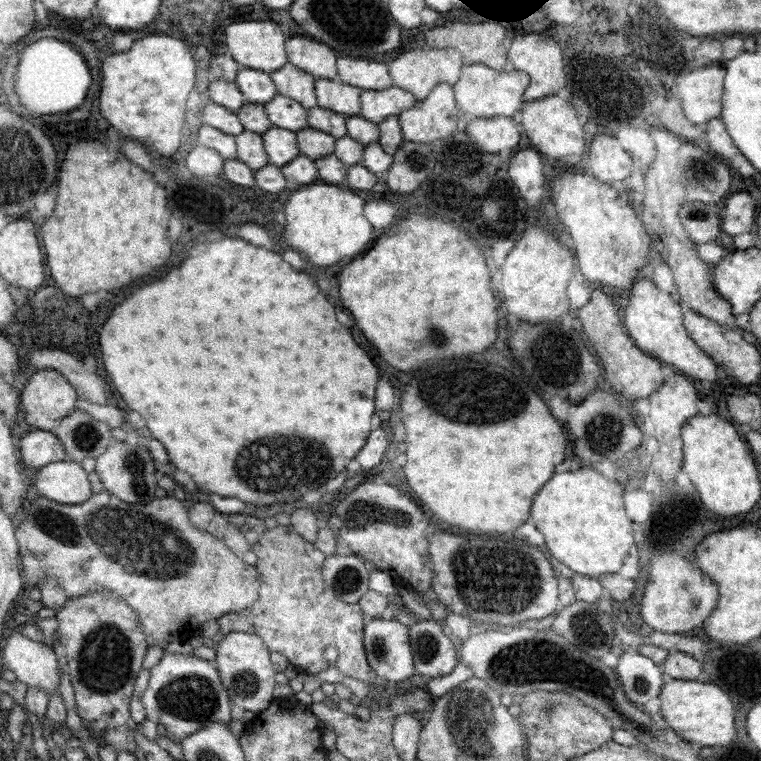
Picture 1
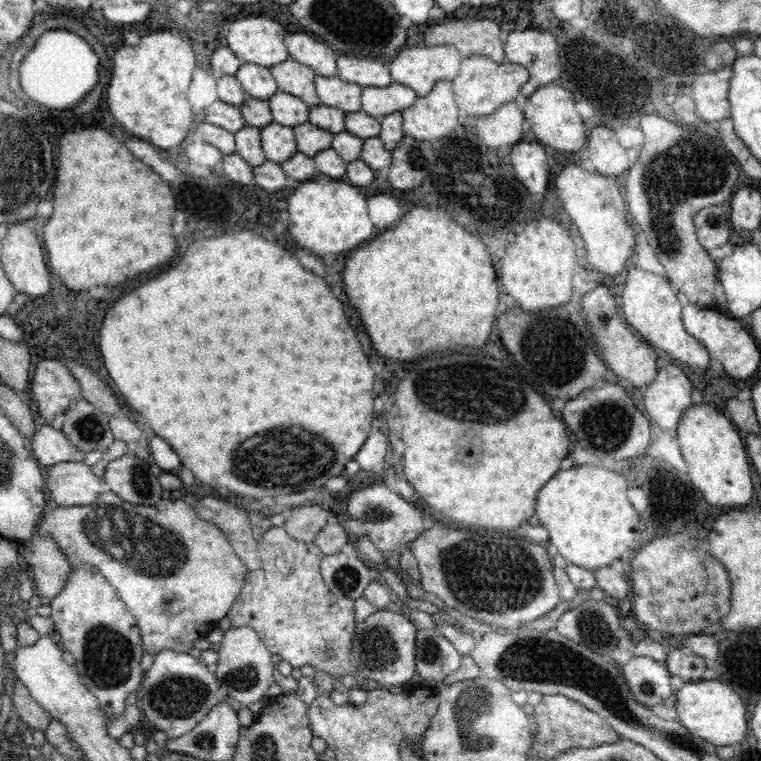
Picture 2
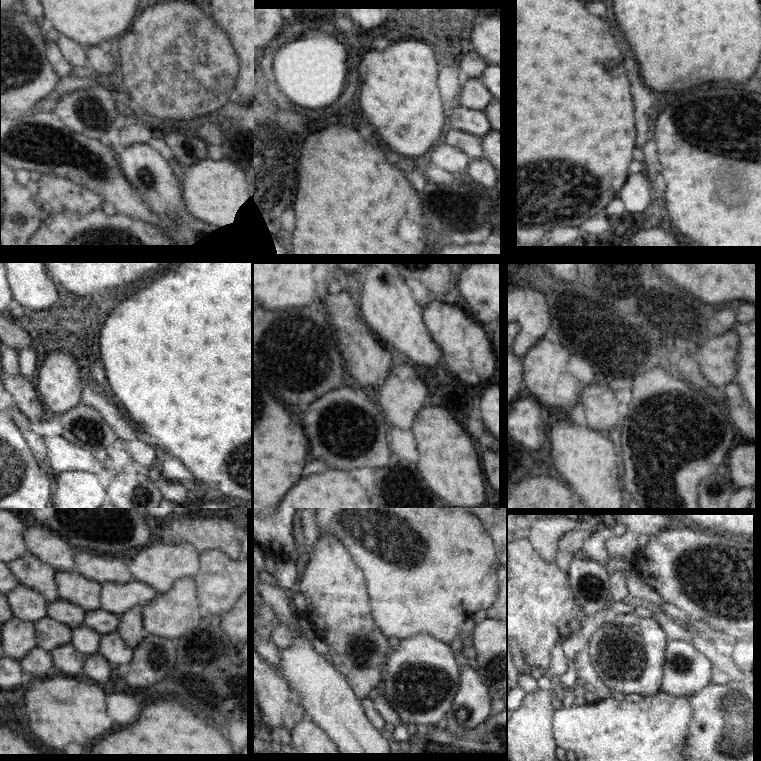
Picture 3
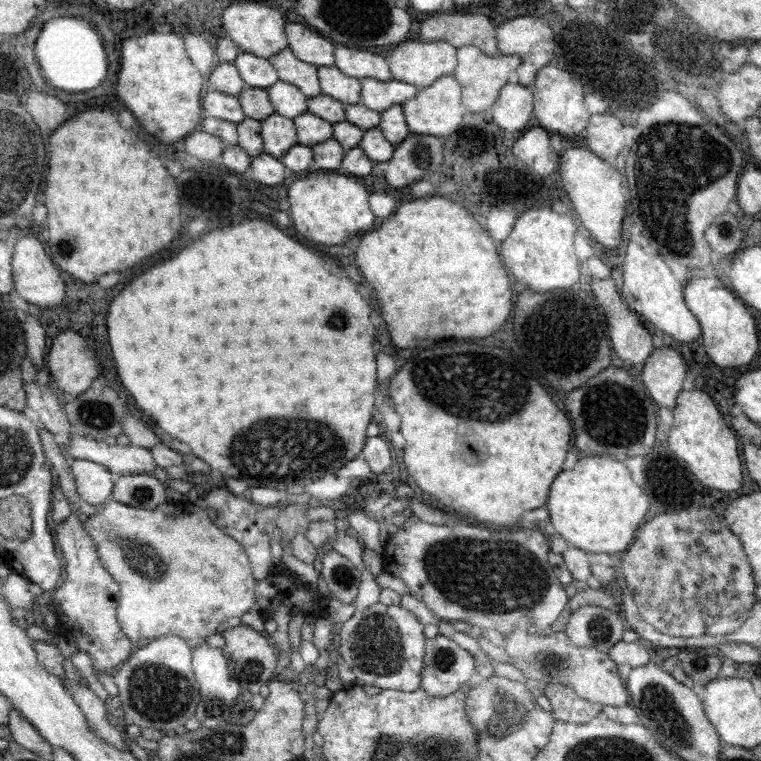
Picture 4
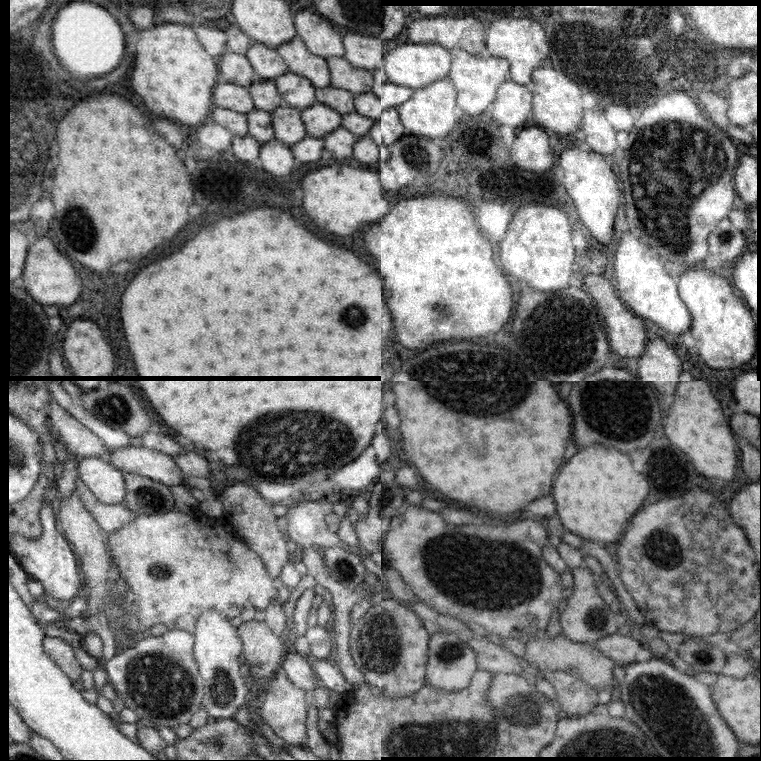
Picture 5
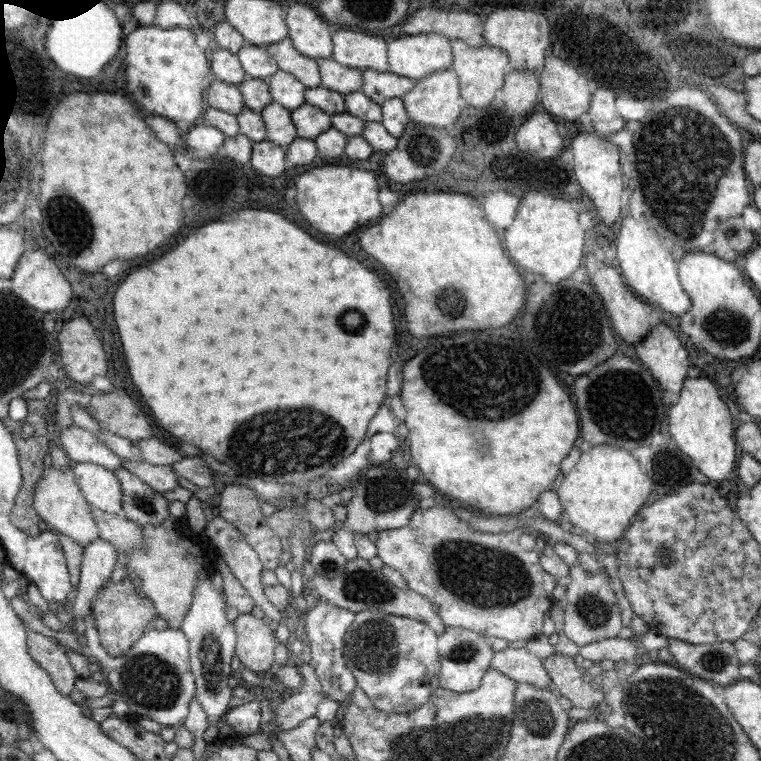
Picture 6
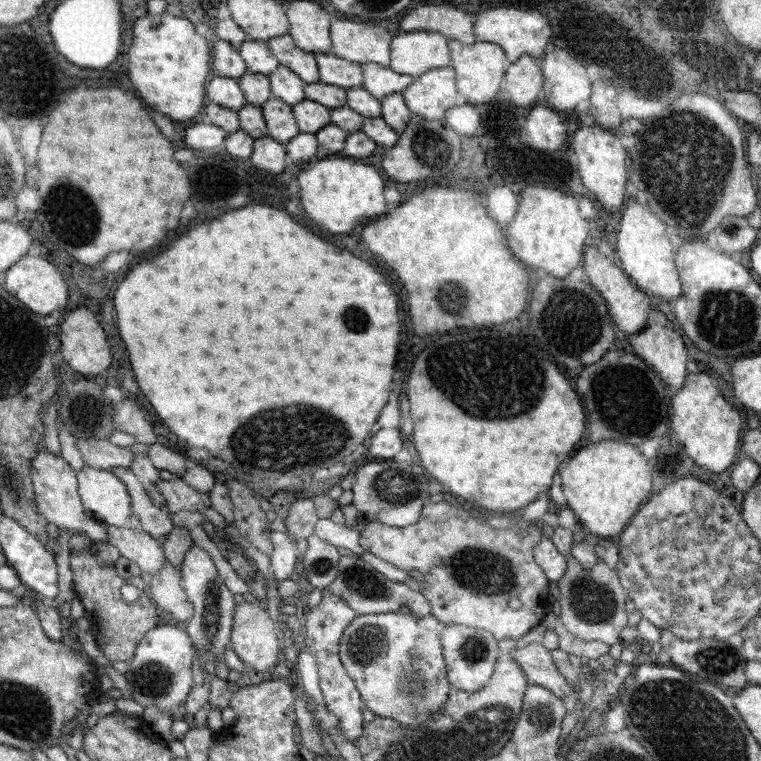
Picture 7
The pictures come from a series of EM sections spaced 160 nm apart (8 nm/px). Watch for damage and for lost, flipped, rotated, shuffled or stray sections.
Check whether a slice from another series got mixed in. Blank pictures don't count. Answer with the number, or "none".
none

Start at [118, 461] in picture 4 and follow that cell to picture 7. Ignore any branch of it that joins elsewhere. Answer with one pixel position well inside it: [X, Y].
[179, 497]

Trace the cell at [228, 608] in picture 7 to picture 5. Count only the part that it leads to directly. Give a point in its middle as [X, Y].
[217, 646]

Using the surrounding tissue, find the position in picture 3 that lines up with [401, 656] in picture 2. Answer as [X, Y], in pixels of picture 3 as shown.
[646, 663]

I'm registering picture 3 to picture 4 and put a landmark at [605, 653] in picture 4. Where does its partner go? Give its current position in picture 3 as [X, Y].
[98, 136]

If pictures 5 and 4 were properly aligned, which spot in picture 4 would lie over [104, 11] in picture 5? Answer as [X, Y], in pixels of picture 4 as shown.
[95, 16]

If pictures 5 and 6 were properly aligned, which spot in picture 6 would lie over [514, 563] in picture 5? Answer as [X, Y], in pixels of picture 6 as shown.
[516, 568]

